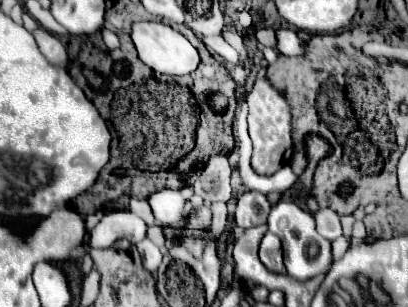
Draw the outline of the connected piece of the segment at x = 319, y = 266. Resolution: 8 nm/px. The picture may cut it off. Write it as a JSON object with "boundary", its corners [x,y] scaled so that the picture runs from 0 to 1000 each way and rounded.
{"boundary":[[[684,655],[679,668],[664,674],[654,739],[664,759],[674,759],[689,779],[703,896],[713,896],[733,915],[752,915],[752,909],[762,909],[782,889],[801,889],[811,876],[811,857],[816,857],[811,850],[811,792],[772,752],[767,694],[738,681],[718,655]]]}

